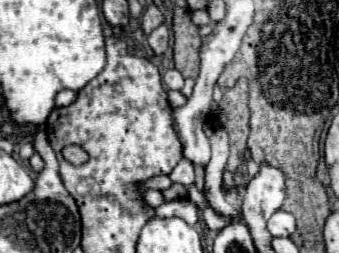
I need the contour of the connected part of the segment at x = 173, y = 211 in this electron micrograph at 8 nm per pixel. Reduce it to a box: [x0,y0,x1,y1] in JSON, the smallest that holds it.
[155,200,199,226]

